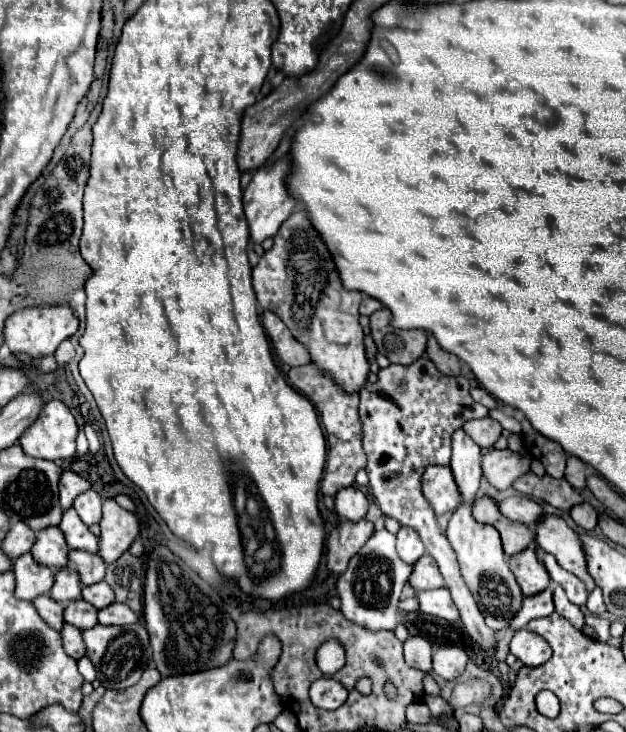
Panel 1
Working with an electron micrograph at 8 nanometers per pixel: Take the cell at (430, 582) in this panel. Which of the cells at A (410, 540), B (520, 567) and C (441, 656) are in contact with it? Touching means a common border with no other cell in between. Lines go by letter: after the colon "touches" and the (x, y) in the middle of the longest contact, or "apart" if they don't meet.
A: touches (419, 558)
B: apart
C: apart

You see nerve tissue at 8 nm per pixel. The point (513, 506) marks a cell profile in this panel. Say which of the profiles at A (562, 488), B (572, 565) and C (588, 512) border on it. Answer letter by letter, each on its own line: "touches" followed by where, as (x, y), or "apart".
A: touches (526, 496)
B: touches (537, 521)
C: apart

